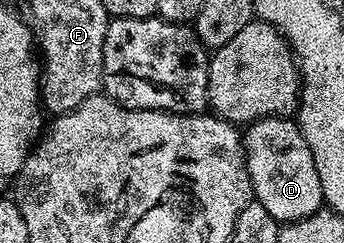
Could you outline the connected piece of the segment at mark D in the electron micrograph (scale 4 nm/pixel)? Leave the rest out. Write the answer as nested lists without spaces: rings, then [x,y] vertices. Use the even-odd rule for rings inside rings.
[[[270,116],[254,120],[246,125],[242,138],[254,199],[265,206],[275,220],[292,224],[295,220],[309,218],[324,207],[321,178],[317,178],[317,166],[309,142],[305,142],[294,119]]]

